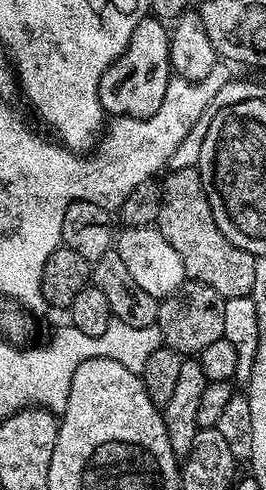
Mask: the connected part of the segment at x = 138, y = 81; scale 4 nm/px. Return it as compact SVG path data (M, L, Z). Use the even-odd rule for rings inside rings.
M157 18L141 20L136 30L132 30L132 38L120 58L113 60L100 78L103 113L114 118L148 118L160 110L160 102L164 102L164 94L171 79L170 32L167 25Z

